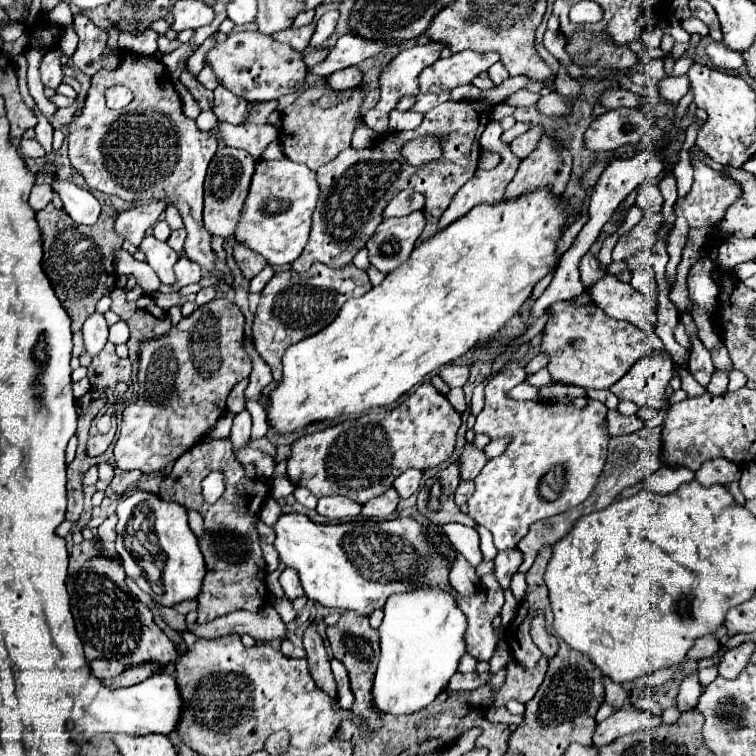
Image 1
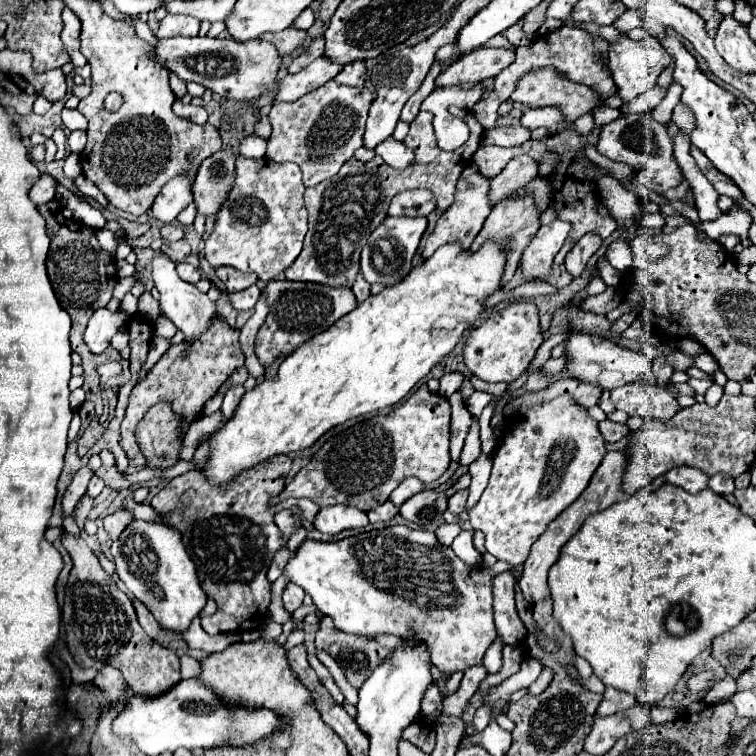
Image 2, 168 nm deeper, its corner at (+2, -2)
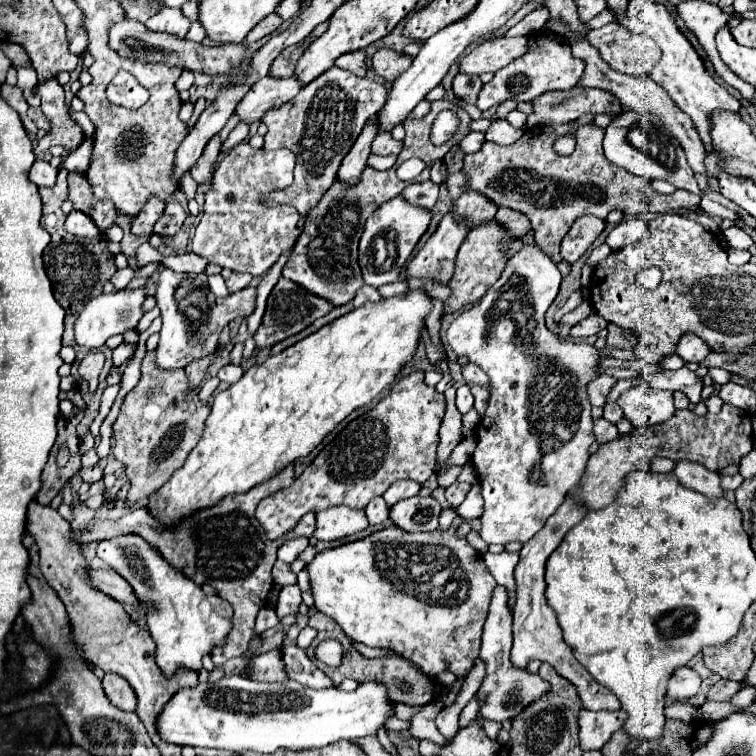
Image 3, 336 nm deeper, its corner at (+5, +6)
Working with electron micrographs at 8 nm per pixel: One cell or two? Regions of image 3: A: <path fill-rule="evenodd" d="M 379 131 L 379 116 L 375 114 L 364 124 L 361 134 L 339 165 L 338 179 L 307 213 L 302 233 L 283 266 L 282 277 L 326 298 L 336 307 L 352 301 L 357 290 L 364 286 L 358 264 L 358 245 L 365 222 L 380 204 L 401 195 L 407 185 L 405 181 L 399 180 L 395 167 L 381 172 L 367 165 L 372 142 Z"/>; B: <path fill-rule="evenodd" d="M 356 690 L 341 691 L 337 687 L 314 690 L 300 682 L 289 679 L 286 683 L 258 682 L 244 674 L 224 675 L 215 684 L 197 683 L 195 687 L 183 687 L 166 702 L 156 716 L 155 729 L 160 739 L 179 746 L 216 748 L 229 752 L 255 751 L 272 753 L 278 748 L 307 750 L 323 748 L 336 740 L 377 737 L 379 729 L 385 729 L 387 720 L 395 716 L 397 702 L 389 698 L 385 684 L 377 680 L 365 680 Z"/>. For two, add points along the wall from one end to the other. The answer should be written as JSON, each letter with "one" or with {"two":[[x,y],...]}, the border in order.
{"A":{"two":[[367,165],[359,173],[358,180],[353,184],[349,184],[340,178],[338,179]]},"B":"one"}

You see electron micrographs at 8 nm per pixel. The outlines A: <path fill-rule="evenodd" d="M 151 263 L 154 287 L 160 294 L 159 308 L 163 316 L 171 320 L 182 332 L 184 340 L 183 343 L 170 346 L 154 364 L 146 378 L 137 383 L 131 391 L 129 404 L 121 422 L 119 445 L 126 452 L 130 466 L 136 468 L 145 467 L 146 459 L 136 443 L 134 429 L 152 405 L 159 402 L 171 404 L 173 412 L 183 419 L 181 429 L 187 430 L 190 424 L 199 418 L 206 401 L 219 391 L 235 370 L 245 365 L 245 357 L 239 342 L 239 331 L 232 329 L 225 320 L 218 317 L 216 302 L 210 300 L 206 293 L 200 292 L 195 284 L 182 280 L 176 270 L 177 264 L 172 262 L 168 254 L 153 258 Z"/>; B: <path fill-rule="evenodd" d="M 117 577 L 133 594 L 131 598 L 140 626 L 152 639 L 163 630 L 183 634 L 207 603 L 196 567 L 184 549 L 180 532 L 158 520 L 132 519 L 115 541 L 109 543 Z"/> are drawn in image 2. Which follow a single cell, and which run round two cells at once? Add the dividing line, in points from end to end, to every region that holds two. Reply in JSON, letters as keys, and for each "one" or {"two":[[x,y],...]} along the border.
{"A":{"two":[[217,317],[188,348],[187,354],[182,352],[185,346],[184,342]]},"B":{"two":[[133,597],[149,611],[163,629]]}}

